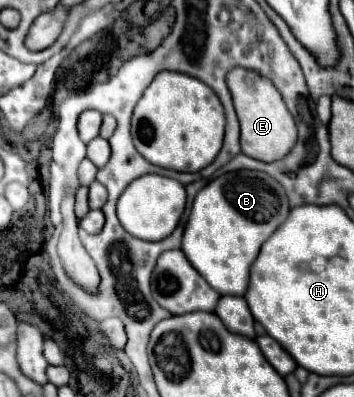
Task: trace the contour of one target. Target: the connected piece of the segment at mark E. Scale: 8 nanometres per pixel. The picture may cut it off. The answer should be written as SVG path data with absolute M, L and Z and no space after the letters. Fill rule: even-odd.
M233 68L227 76L227 86L233 94L235 112L241 122L243 154L261 162L275 162L285 158L285 154L293 148L293 142L297 142L297 126L273 82L255 74L253 70Z

